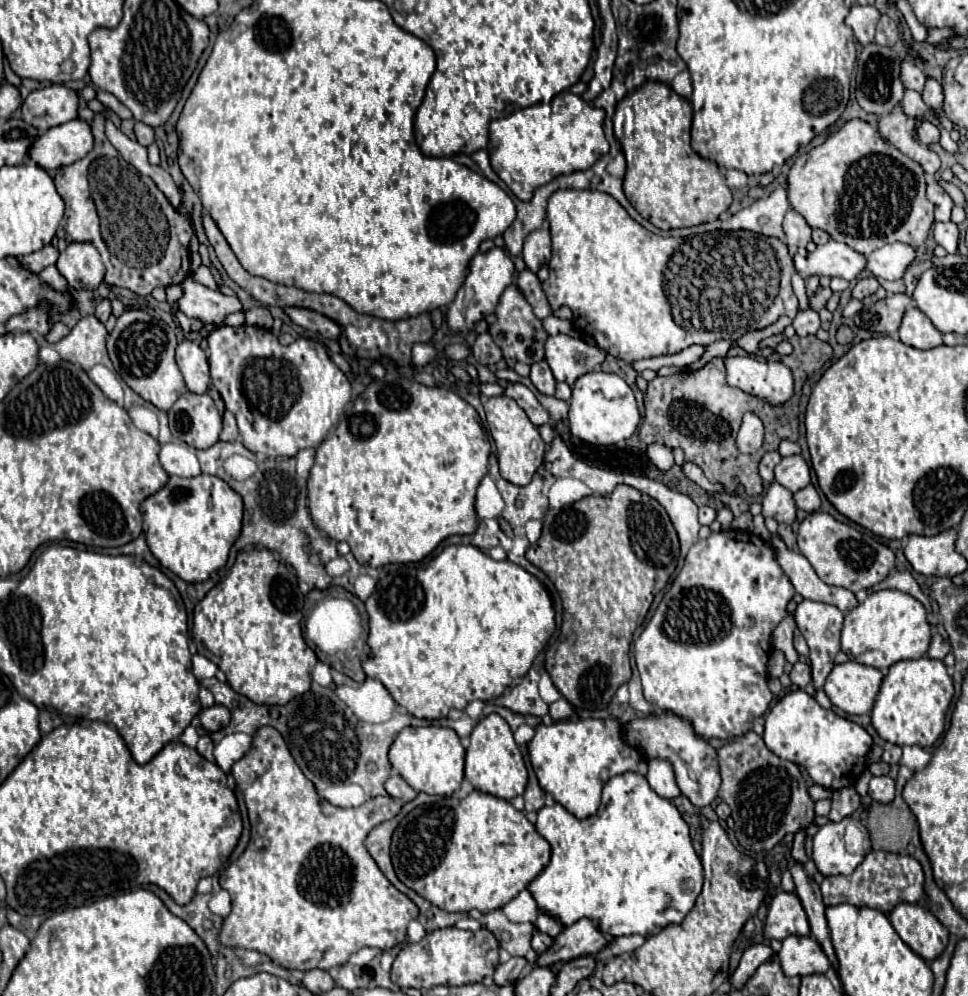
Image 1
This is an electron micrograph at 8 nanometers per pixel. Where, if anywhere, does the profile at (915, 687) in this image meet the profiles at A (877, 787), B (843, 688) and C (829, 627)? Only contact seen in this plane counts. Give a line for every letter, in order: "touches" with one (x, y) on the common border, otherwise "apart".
A: apart
B: touches (877, 693)
C: apart

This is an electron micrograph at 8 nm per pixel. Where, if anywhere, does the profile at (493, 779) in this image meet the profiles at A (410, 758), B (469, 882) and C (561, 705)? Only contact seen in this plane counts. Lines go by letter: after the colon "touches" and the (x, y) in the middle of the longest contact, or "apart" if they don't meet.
A: touches (464, 761)
B: touches (491, 794)
C: apart

